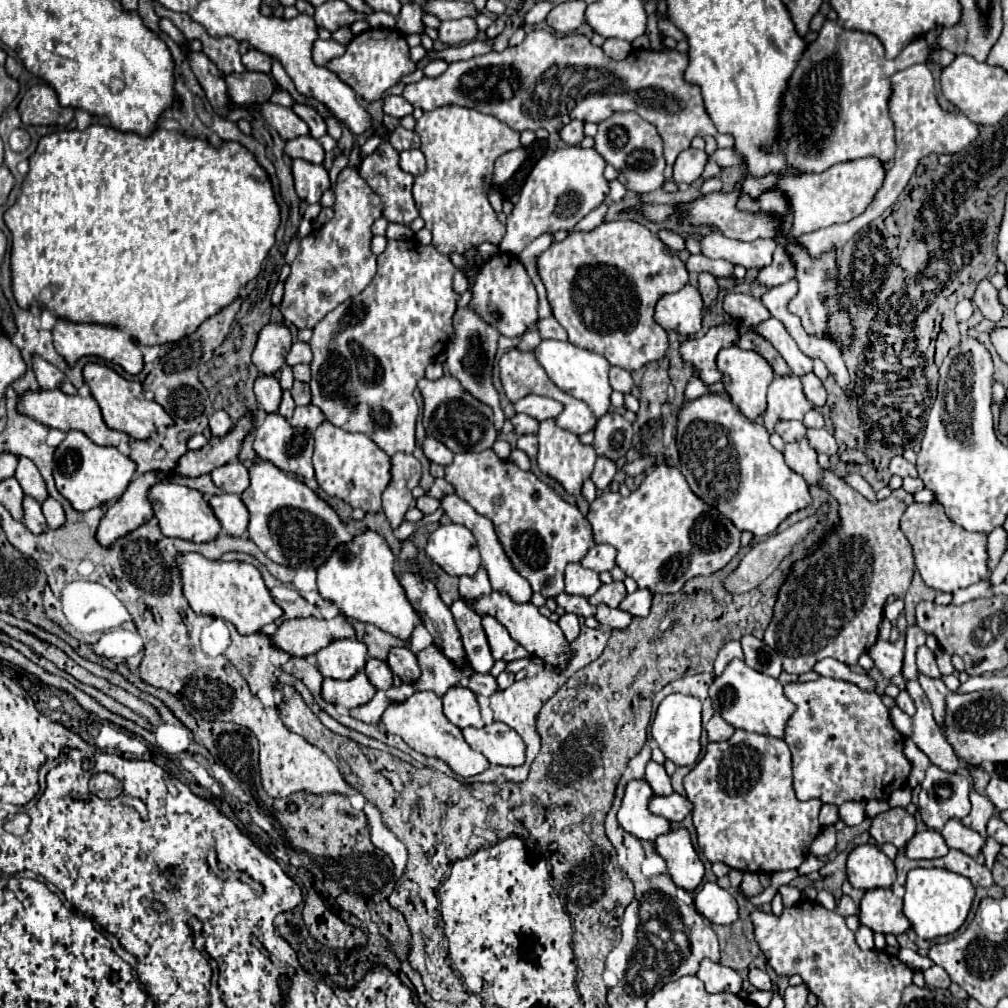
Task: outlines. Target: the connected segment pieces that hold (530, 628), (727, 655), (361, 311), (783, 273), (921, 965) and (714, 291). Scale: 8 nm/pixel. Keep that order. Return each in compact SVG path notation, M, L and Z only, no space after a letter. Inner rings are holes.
M492 590L492 594L488 596L480 596L480 598L474 598L474 600L466 600L466 598L460 598L470 610L478 612L480 616L494 616L502 626L506 626L506 630L510 632L510 636L522 644L532 656L540 656L544 660L544 664L556 664L556 666L562 666L566 664L568 656L570 656L570 648L568 648L568 642L560 630L560 626L556 622L552 622L550 618L542 616L538 612L538 608L532 604L532 602L524 602L524 604L518 604L514 602L508 594L502 594L498 590Z
M732 640L732 642L728 642L728 644L724 644L724 646L720 648L718 658L716 658L716 662L714 662L714 676L720 676L722 670L726 668L726 664L728 664L730 660L734 660L734 658L740 658L740 660L744 658L740 640Z
M388 240L386 250L378 256L378 272L372 278L372 282L354 298L348 298L346 302L342 302L338 308L334 308L332 312L328 312L316 326L314 326L314 334L310 340L310 348L314 354L312 360L312 380L310 380L310 388L312 388L312 404L318 406L322 410L322 414L326 416L326 420L346 432L362 432L368 438L372 438L380 450L384 450L388 456L396 454L396 452L406 452L412 454L414 450L414 426L416 426L416 416L418 416L418 406L416 400L412 396L412 392L416 390L416 384L420 378L424 378L424 370L430 362L434 362L434 358L446 348L448 338L452 334L452 316L456 312L456 302L460 300L460 294L454 292L452 286L452 276L454 276L454 264L450 262L448 256L442 256L434 246L422 246L416 240Z
M778 244L772 264L758 270L756 284L766 286L766 288L774 288L774 286L780 286L792 278L794 278L794 266L790 264L790 256L786 254L784 244Z
M900 948L898 958L900 958L902 962L906 962L908 968L914 970L914 972L924 972L924 970L928 970L928 968L934 964L930 958L924 958L924 956L920 956L918 952L908 950L908 948Z
M702 272L698 276L698 282L700 282L700 294L702 294L702 300L704 300L704 306L708 308L712 304L712 300L716 300L720 288L718 288L718 282L712 274L708 272Z

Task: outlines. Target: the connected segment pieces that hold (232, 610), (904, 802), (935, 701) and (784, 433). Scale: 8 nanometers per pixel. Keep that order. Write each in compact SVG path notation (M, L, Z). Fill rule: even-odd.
M182 552L176 554L176 566L180 570L182 592L190 608L200 616L208 614L232 622L240 634L260 632L262 626L278 620L284 614L282 608L274 604L258 568L252 564L236 560L208 560L196 552Z
M905 786L896 789L890 795L888 804L890 808L901 807L906 808L912 800L912 789L909 786Z
M920 674L920 684L924 688L924 692L930 704L932 710L934 710L934 720L936 724L944 730L946 724L944 724L944 716L946 716L946 694L948 694L948 688L946 684L938 678L938 680L930 680L926 676Z
M788 420L788 422L778 424L776 432L782 436L784 442L798 442L798 440L806 438L806 426L798 420Z

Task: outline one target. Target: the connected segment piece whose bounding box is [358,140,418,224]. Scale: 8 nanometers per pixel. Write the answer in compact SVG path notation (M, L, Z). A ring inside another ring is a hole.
M382 140L382 144L370 156L366 156L362 160L362 166L358 172L362 172L362 178L366 180L366 184L380 196L386 220L398 222L398 224L410 224L414 218L418 218L418 208L412 198L414 176L404 172L398 166L398 152L392 148L392 144L388 140Z

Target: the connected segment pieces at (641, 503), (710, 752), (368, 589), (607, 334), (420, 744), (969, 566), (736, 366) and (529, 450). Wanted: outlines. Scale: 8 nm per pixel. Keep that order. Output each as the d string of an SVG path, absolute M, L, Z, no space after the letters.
M656 466L644 476L644 482L630 496L620 496L618 492L602 492L590 504L588 520L592 524L592 534L596 544L610 544L616 548L616 564L626 572L626 576L638 582L638 588L650 588L654 594L678 592L686 580L694 576L708 576L724 568L740 548L740 530L724 518L716 508L702 502L686 484L684 476L674 466Z
M736 730L726 742L710 742L706 754L684 778L688 800L694 804L692 820L698 832L698 846L710 862L724 862L740 872L782 872L796 870L808 856L812 840L818 836L818 812L822 802L800 802L792 788L792 758L782 738Z
M370 530L356 536L350 544L336 548L334 556L318 568L318 590L348 618L374 624L400 640L410 640L414 628L422 622L394 574L394 556L390 548L380 534Z
M612 220L602 222L590 232L572 232L562 242L552 242L552 246L538 256L538 274L546 286L554 318L568 332L570 344L598 352L610 364L622 366L630 372L646 366L648 362L660 360L666 354L668 332L656 324L654 306L664 294L678 292L688 284L688 270L684 262L666 248L666 244L662 250L662 240L644 224L636 220Z
M428 690L414 692L404 702L390 704L380 718L380 728L390 734L400 736L412 750L416 750L424 756L434 756L434 758L444 760L458 776L468 778L468 776L474 776L490 766L488 760L480 752L474 752L466 744L460 728L450 724L450 720L442 712L442 700L434 692L428 692Z
M938 502L910 504L902 516L900 528L914 548L916 568L926 586L940 592L956 592L988 576L986 536L982 536L980 532L966 532L964 528L958 528L958 524L948 520Z
M738 346L724 348L722 352L718 352L716 362L722 372L724 388L726 388L728 396L732 398L732 402L740 408L740 412L750 420L756 420L758 416L762 416L766 410L766 390L768 390L770 382L774 380L774 370L770 368L770 364L758 352L742 350Z
M524 434L524 436L520 436L516 446L520 450L524 450L532 460L536 460L536 454L538 454L538 436L536 434Z

